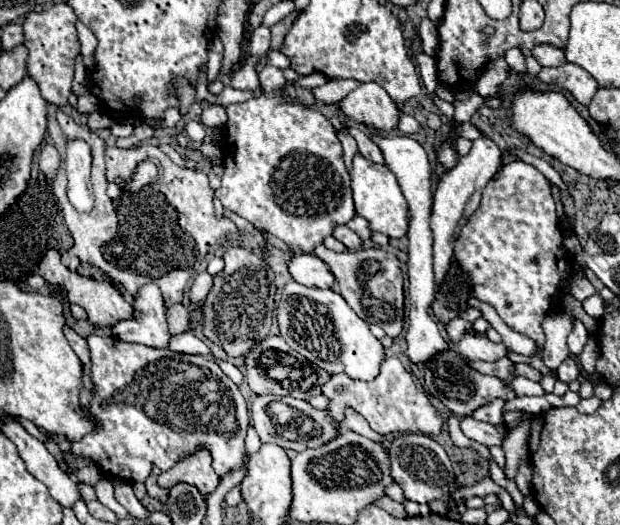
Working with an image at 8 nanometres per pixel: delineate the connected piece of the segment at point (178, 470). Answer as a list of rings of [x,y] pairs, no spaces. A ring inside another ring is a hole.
[[[205,445],[197,447],[195,453],[181,459],[169,471],[159,473],[159,477],[157,477],[157,483],[163,489],[169,489],[179,481],[195,485],[203,495],[209,495],[209,493],[213,493],[217,489],[219,477],[215,475],[215,471],[211,467],[211,455],[209,455]]]

